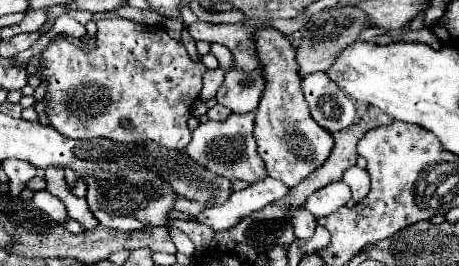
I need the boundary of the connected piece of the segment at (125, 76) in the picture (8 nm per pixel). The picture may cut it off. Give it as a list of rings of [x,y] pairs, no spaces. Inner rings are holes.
[[[101,20],[95,48],[85,52],[63,36],[53,38],[49,48],[41,54],[37,76],[47,82],[47,92],[43,100],[47,102],[49,124],[67,138],[91,140],[91,138],[111,138],[125,144],[137,144],[153,140],[165,144],[167,148],[183,150],[191,142],[191,130],[187,120],[191,116],[191,106],[201,92],[201,76],[205,66],[193,62],[181,40],[173,40],[163,26],[147,26],[133,20]],[[121,120],[129,120],[133,128],[123,128]]]

